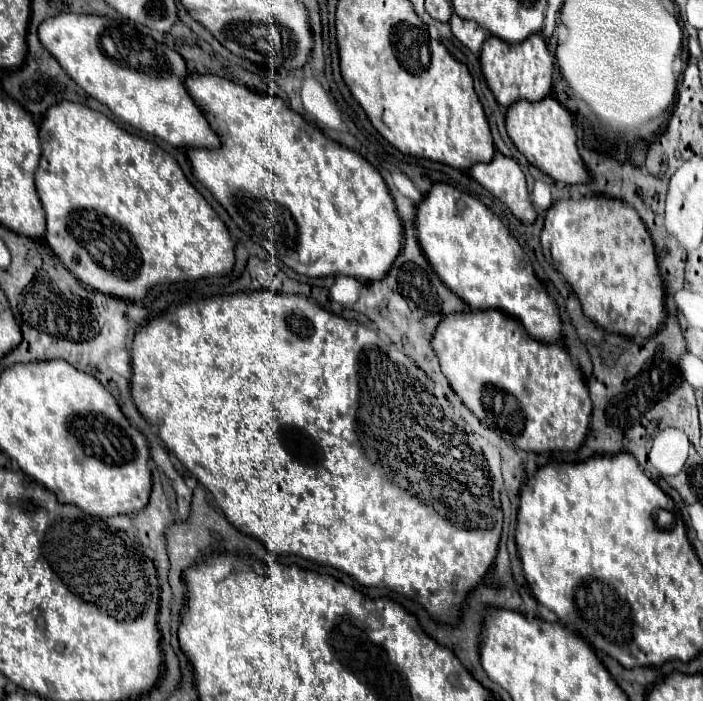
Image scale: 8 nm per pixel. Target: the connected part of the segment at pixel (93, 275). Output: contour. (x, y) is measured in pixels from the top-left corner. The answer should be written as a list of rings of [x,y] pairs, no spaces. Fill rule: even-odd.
[[[59,102],[59,106],[47,110],[39,136],[43,156],[35,186],[47,214],[45,240],[83,284],[121,300],[141,300],[157,284],[189,282],[231,272],[235,242],[227,226],[195,186],[183,178],[177,160],[157,144],[125,132],[105,114],[75,102]]]

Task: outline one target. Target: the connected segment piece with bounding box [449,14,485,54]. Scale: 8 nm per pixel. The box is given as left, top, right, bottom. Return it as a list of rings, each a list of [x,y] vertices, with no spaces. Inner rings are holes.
[[[453,14],[449,24],[451,24],[451,30],[453,30],[455,38],[463,46],[467,46],[473,54],[481,52],[481,46],[485,42],[485,32],[483,32],[483,28],[477,22],[469,22],[469,20],[463,20],[457,14]]]

